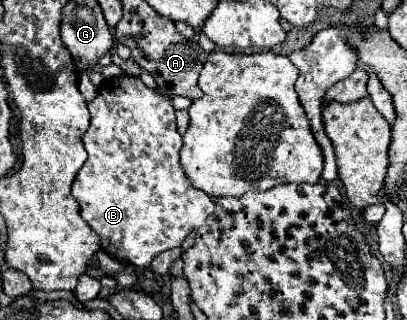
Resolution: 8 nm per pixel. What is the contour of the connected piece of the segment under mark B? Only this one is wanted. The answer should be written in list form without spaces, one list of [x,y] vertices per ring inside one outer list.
[[[123,74],[103,80],[87,108],[91,124],[83,136],[83,144],[89,158],[77,172],[71,192],[81,206],[83,220],[101,236],[101,248],[125,264],[145,268],[157,254],[179,248],[189,232],[201,228],[205,218],[213,214],[215,204],[209,194],[193,188],[181,170],[179,150],[183,138],[177,132],[175,108],[169,98],[145,86],[141,78]]]

